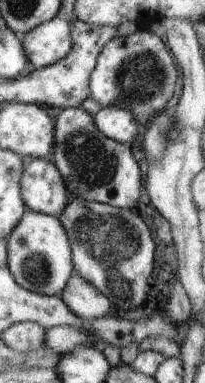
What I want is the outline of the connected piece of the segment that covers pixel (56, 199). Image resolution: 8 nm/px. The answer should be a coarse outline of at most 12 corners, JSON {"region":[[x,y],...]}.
{"region":[[47,157],[25,159],[27,209],[57,217],[71,197]]}

